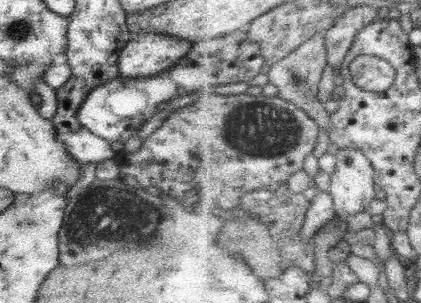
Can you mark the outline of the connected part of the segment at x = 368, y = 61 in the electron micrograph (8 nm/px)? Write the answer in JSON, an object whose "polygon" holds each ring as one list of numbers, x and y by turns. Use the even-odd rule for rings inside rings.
{"polygon":[[361,55,352,61,355,82,363,89,387,92,398,78,398,70,386,58,377,55]]}

